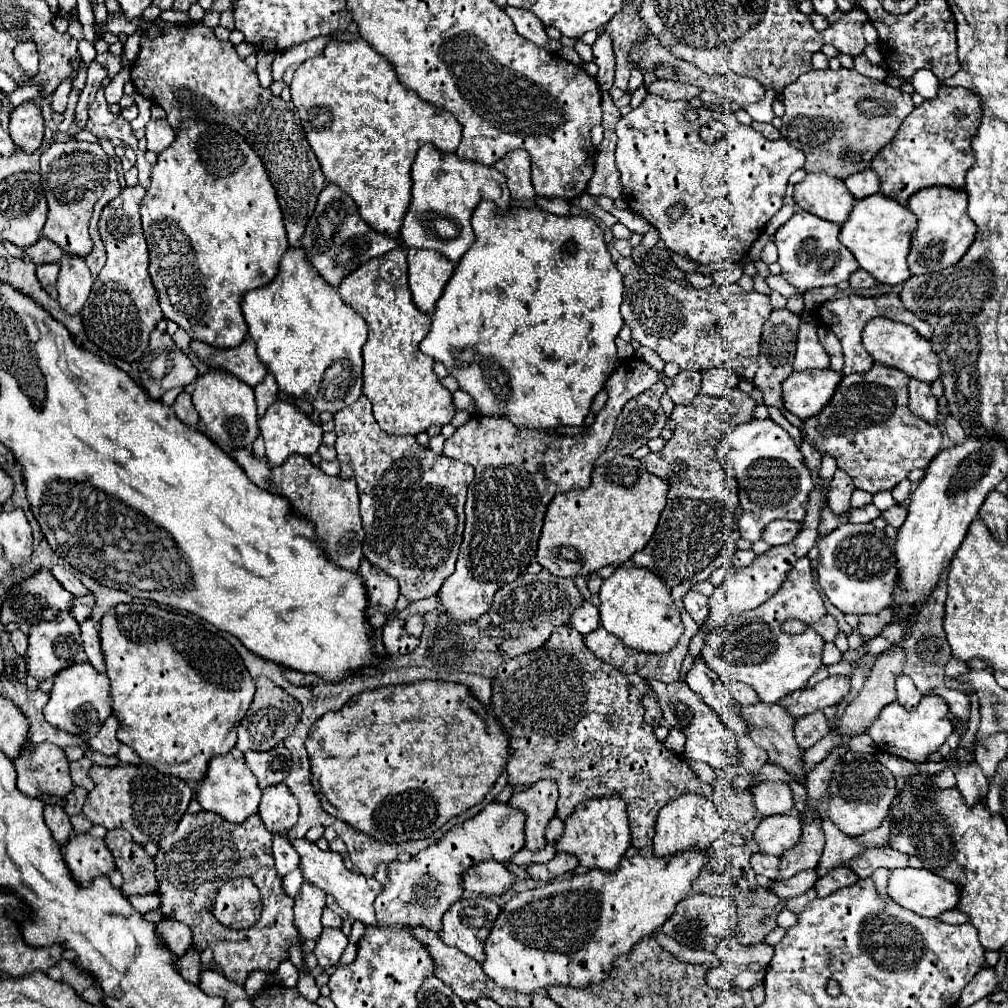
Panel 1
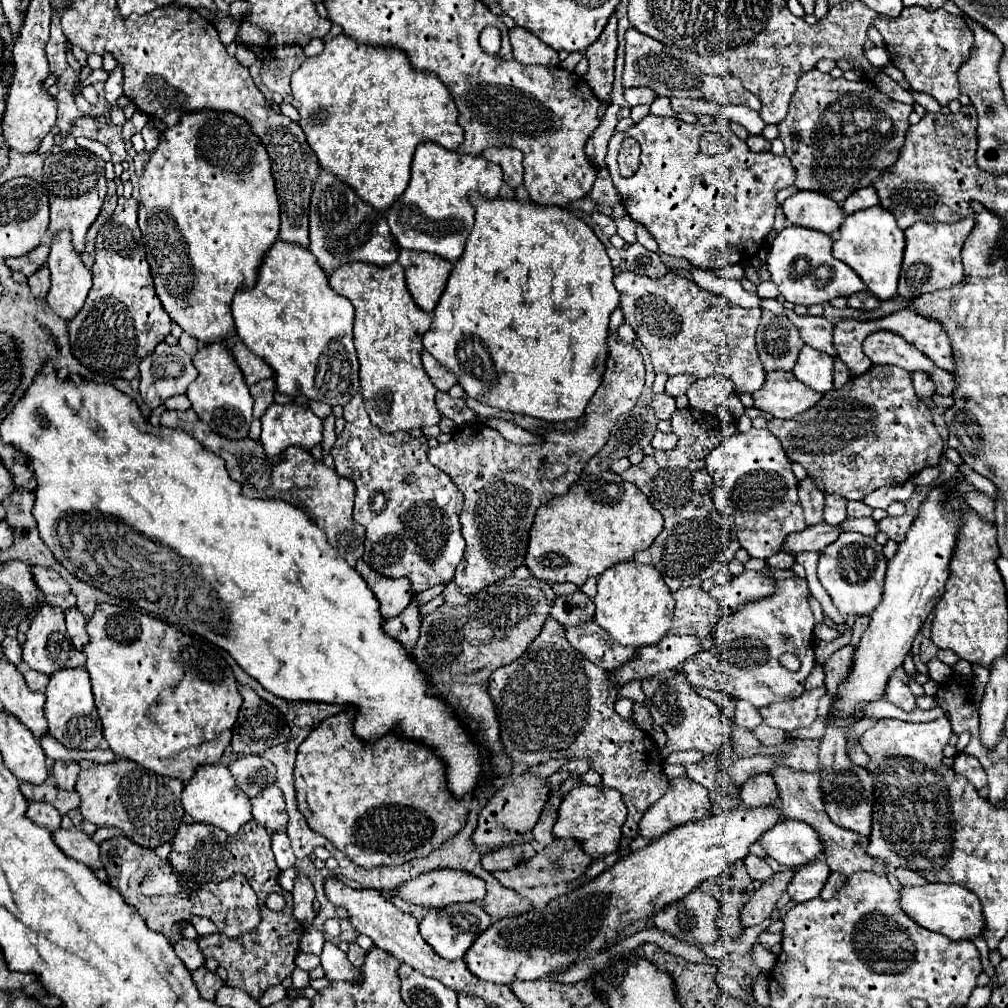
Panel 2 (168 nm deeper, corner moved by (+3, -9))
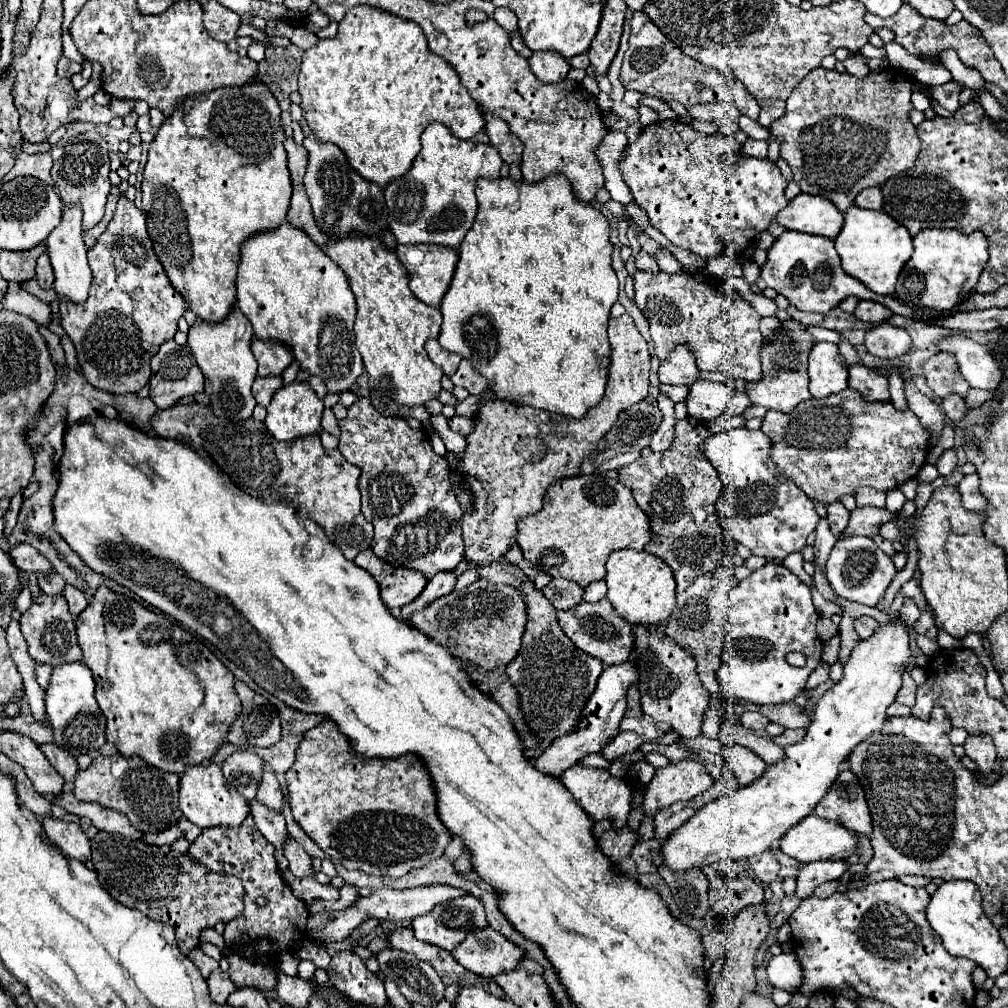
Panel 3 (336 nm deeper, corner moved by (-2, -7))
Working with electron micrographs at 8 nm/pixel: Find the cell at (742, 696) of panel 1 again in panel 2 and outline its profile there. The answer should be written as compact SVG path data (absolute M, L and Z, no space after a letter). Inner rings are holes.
M738 700L736 702L734 720L736 720L736 724L740 724L740 726L744 726L748 730L754 730L762 722L758 710L750 702L746 702L746 700Z

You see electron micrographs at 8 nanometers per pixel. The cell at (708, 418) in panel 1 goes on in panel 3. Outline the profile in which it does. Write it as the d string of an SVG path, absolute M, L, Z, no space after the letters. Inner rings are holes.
M685 418L677 422L669 450L637 458L619 468L619 482L631 488L633 498L651 522L653 536L645 544L645 550L663 558L673 568L677 590L685 590L697 576L713 572L729 552L715 516L721 480L699 448L707 438L709 430L701 420Z

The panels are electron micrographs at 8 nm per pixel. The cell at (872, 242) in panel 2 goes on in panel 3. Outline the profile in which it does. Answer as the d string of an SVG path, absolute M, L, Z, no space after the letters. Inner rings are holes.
M853 206L845 212L845 224L835 238L835 250L841 258L845 274L857 278L875 294L891 296L895 292L895 282L901 268L913 254L913 242L907 228L897 224L883 210L861 210Z

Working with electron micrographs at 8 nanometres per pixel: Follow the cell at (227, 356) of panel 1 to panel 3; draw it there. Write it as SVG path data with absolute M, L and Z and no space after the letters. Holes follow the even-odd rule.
M253 338L251 350L259 362L259 376L277 376L293 362L291 348L277 340Z

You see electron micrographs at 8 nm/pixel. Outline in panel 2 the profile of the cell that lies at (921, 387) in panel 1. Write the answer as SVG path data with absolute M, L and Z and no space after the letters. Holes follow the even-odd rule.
M920 372L912 374L912 382L914 382L916 396L918 396L920 400L926 400L926 398L930 398L930 396L936 392L936 388L934 388L932 380L930 380L926 374L920 374Z

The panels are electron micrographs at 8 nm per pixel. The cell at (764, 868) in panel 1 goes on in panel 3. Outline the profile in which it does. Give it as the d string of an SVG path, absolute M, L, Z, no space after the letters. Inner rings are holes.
M769 850L763 852L763 854L759 854L759 856L749 856L747 862L749 862L749 866L757 872L759 880L761 880L761 882L767 882L767 884L777 878L777 872L779 872L779 868L781 868L781 864L777 862L777 858L775 858Z

